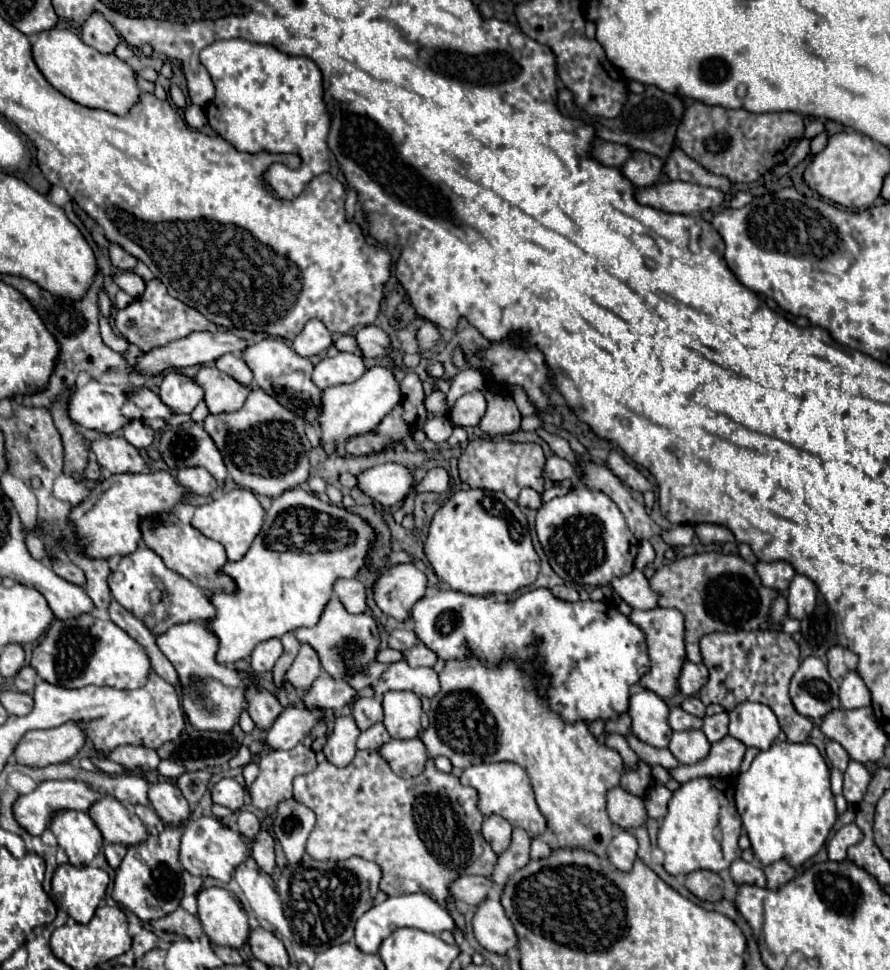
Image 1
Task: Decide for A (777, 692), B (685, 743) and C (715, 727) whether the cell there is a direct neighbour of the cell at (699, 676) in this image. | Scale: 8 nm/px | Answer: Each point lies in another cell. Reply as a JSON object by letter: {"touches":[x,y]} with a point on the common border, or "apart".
{"A":{"touches":[707,676]},"B":"apart","C":"apart"}

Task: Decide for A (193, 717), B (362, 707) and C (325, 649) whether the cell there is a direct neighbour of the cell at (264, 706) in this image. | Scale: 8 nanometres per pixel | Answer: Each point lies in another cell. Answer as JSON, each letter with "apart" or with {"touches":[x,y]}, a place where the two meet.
{"A":{"touches":[243,694]},"B":"apart","C":"apart"}

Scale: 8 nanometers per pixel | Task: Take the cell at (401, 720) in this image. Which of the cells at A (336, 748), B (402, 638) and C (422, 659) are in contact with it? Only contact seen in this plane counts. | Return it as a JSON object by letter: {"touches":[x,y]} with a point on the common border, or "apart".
{"A":"apart","B":"apart","C":"apart"}

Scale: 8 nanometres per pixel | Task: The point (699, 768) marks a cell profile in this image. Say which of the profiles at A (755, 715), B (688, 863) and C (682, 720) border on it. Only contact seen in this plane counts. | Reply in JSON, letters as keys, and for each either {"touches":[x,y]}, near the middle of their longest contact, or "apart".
{"A":{"touches":[738,739]},"B":{"touches":[707,775]},"C":"apart"}

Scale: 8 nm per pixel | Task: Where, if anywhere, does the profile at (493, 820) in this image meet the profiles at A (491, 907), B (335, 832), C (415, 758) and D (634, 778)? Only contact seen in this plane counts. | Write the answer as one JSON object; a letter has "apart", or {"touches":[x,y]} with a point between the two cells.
{"A":"apart","B":{"touches":[480,831]},"C":"apart","D":"apart"}

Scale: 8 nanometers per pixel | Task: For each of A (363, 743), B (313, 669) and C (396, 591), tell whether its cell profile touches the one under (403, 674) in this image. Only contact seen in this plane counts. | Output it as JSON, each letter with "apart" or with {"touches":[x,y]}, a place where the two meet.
{"A":"apart","B":"apart","C":"apart"}

